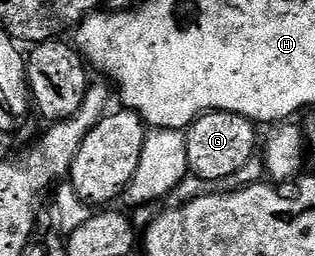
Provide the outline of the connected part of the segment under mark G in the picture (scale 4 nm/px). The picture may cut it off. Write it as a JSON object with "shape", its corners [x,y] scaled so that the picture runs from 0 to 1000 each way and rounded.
{"shape":[[[663,438],[651,453],[635,453],[619,480],[603,484],[587,516],[594,570],[594,633],[600,637],[600,672],[622,688],[632,703],[654,711],[708,711],[733,680],[746,680],[759,664],[771,664],[771,648],[784,648],[790,625],[806,621],[813,586],[822,578],[822,547],[816,563],[816,516],[803,473],[771,461],[759,445],[733,445],[730,438]]]}

